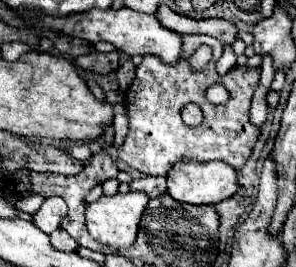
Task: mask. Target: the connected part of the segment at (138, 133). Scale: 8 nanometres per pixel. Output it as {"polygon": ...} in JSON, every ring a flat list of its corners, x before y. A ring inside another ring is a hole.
{"polygon":[[184,36,184,58,178,66,162,66,158,58,146,56,142,64,136,68,136,78,126,92,126,112,130,120,130,132,124,144,118,148,120,160,128,166,140,170,146,176,166,176,172,166,178,162,212,162,220,160,230,164,234,170,240,170,250,158,254,144,258,142,260,128,252,126,248,120,250,114,250,98,254,88,258,86,260,70,248,70,246,66,232,68,228,74,218,76,214,70,214,62,208,62,202,72,194,72,188,64,188,56,192,56,198,46,212,46,212,60,218,60,224,52,224,44,210,36],[212,84,222,84,230,92,230,100,226,104,210,104,204,98,204,92],[188,102,194,102,202,108,204,122,196,128,190,128,182,122,180,108]]}

